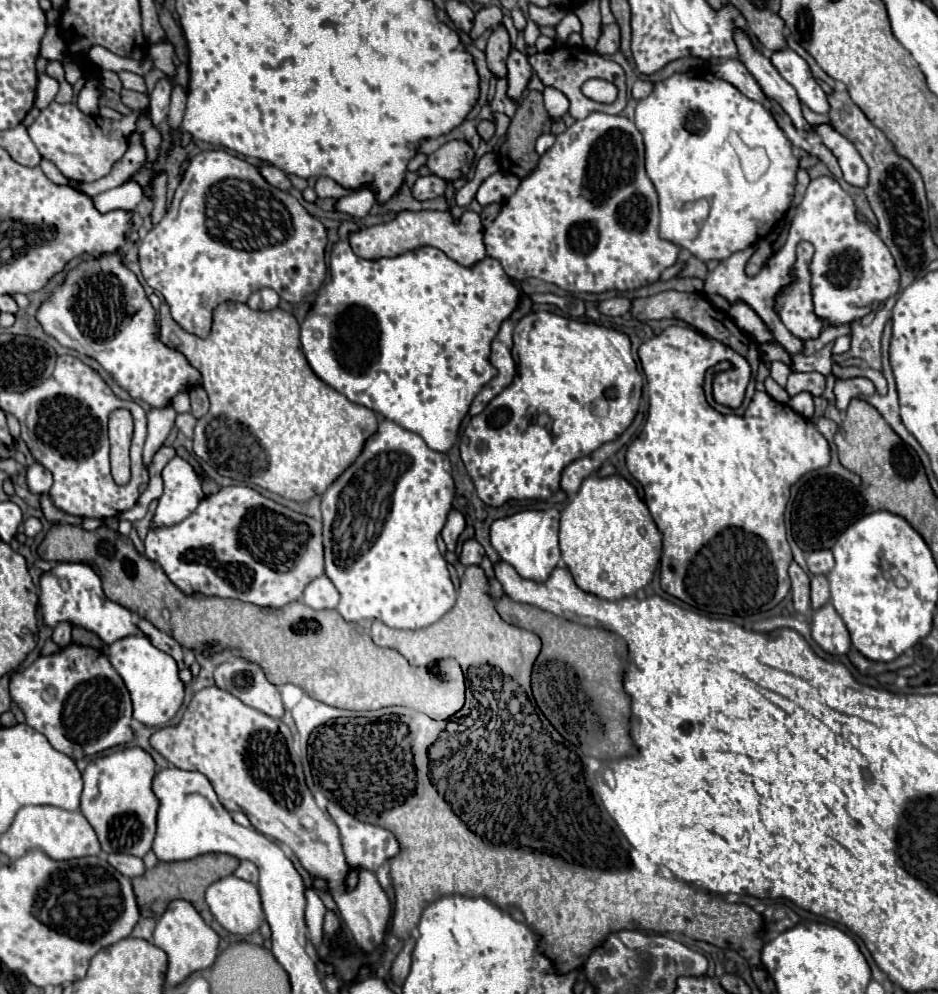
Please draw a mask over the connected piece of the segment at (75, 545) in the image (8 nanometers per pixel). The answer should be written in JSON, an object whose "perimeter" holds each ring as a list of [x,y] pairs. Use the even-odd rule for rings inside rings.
{"perimeter":[[[53,525],[47,531],[43,543],[39,545],[39,557],[45,561],[57,561],[57,563],[93,565],[93,569],[101,577],[103,591],[111,601],[121,603],[131,613],[137,613],[143,619],[151,621],[159,631],[175,637],[183,647],[199,649],[201,645],[204,650],[204,645],[207,644],[219,647],[219,649],[239,649],[241,655],[247,661],[257,663],[265,671],[267,679],[277,687],[281,701],[283,701],[283,709],[293,709],[303,699],[303,695],[309,695],[327,705],[333,705],[339,709],[351,709],[351,711],[367,711],[367,709],[381,709],[389,705],[403,705],[403,707],[421,711],[429,715],[431,719],[449,719],[453,713],[457,713],[463,707],[465,677],[455,659],[439,661],[439,667],[437,667],[439,673],[433,673],[429,667],[413,667],[407,663],[407,659],[399,651],[377,647],[357,623],[347,623],[335,609],[315,611],[307,607],[305,603],[289,603],[287,607],[273,609],[255,607],[253,603],[243,603],[239,599],[183,595],[183,591],[179,591],[179,587],[175,587],[167,579],[165,571],[157,563],[151,563],[147,557],[135,551],[129,537],[123,537],[121,533],[105,525],[95,531],[85,531],[77,525]]]}

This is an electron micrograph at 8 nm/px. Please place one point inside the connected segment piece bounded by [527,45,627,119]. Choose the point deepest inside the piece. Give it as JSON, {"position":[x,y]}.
{"position":[566,68]}

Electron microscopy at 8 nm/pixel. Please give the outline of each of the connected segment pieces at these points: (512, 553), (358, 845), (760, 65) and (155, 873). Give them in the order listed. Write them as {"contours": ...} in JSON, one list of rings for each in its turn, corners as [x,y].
{"contours":[[[[519,511],[511,517],[497,519],[491,525],[491,545],[503,561],[513,565],[525,579],[545,581],[561,559],[559,551],[559,511]]],[[[333,801],[327,805],[327,813],[331,815],[331,819],[337,825],[339,835],[341,835],[343,853],[345,853],[345,859],[347,859],[347,865],[349,865],[347,879],[345,879],[347,887],[357,885],[361,869],[369,869],[369,871],[375,873],[383,863],[387,863],[389,859],[393,859],[399,853],[399,841],[395,839],[395,835],[391,831],[387,831],[383,827],[377,827],[377,825],[371,825],[371,823],[361,823],[359,819],[355,819],[347,811],[343,811],[343,807],[339,807]]],[[[735,31],[735,41],[739,47],[739,57],[741,57],[743,65],[757,79],[763,93],[767,97],[773,97],[783,107],[783,111],[791,117],[795,129],[809,133],[811,125],[803,117],[801,103],[799,103],[799,97],[795,95],[795,89],[777,73],[777,69],[771,65],[767,55],[753,49],[749,37],[743,31]]],[[[207,853],[207,855],[199,855],[195,859],[189,859],[189,861],[157,863],[155,869],[151,869],[151,871],[147,869],[141,877],[135,877],[133,879],[133,889],[135,889],[135,895],[137,895],[139,911],[141,911],[143,917],[159,919],[163,915],[167,903],[171,903],[175,899],[185,899],[201,915],[207,915],[207,911],[203,911],[203,895],[205,895],[205,889],[213,881],[231,875],[237,867],[239,867],[239,859],[237,857],[231,857],[231,855],[223,855],[223,853]]]]}

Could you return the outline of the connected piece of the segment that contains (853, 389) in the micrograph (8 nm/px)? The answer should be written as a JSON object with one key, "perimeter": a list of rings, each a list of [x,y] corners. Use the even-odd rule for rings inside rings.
{"perimeter":[[[851,377],[851,379],[837,379],[835,387],[835,405],[839,411],[845,411],[849,401],[853,397],[861,397],[861,395],[873,395],[875,393],[875,385],[871,379],[867,377]]]}

